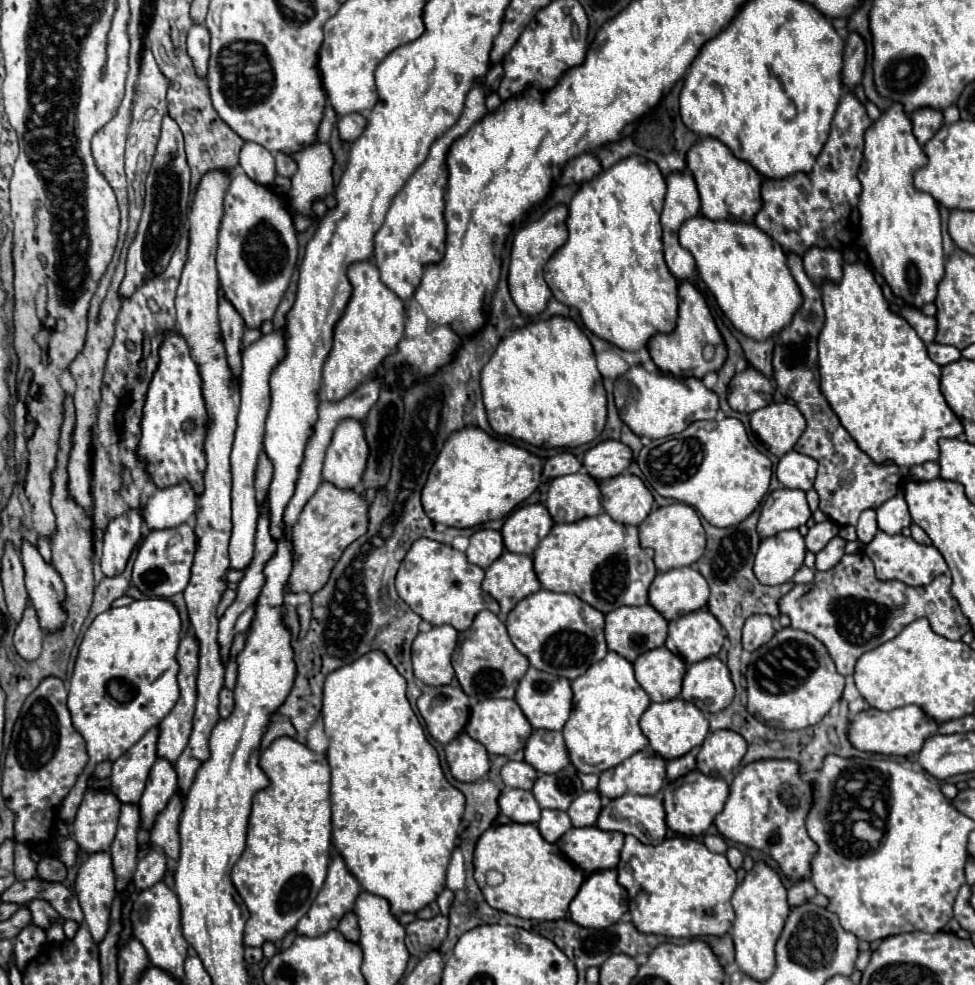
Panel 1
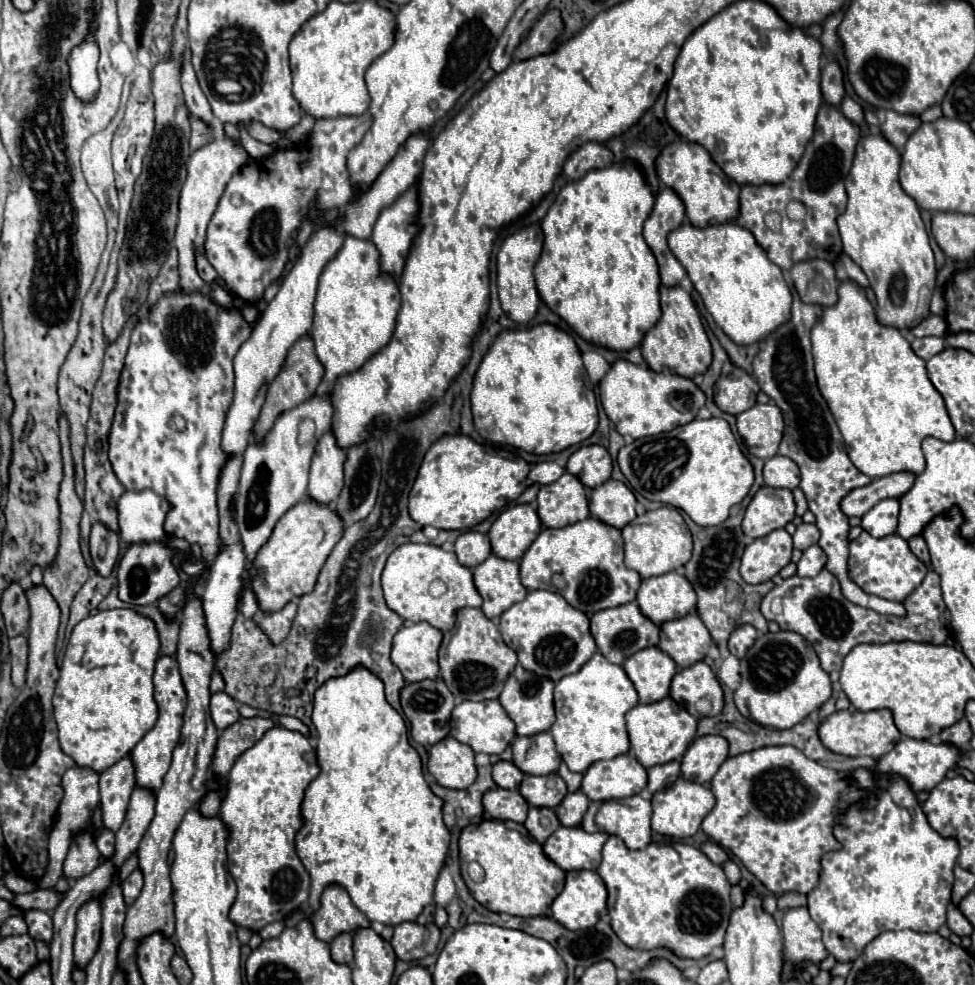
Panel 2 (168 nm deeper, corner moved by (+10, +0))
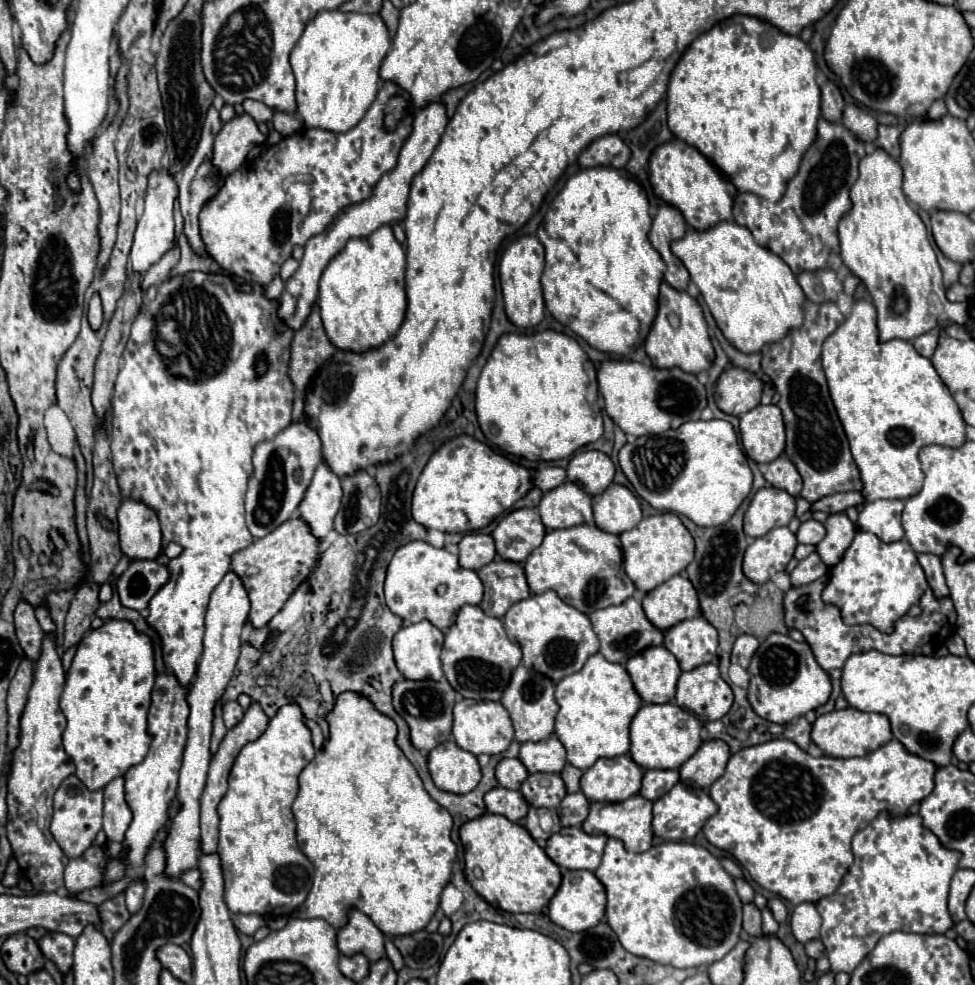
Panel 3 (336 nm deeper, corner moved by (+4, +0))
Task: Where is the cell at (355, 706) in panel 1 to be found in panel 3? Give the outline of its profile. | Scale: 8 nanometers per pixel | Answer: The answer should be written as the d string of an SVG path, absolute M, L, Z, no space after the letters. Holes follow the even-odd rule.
M346 691L338 697L332 713L326 717L328 725L330 725L330 739L328 743L324 743L322 751L316 753L316 757L306 765L306 769L302 769L300 773L300 793L294 801L294 819L296 819L296 835L298 835L298 845L302 849L302 853L314 863L316 871L314 871L314 885L310 889L308 899L304 901L302 907L296 909L294 915L298 917L320 917L324 921L328 921L334 929L342 929L346 919L348 919L348 911L350 909L358 909L364 915L368 915L374 925L384 933L384 935L406 935L406 933L416 933L420 929L424 929L428 925L428 921L432 919L432 915L438 909L440 903L440 893L442 889L448 885L450 875L452 875L452 863L456 857L456 845L450 839L450 829L452 829L452 817L450 813L446 813L446 809L442 809L424 789L414 765L404 757L404 753L398 749L396 745L396 725L392 719L388 719L386 715L378 713L374 709L374 705L352 691Z

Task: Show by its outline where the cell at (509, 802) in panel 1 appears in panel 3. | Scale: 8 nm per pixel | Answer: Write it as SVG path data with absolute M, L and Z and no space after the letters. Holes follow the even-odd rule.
M504 787L490 789L484 797L484 805L488 813L504 815L510 821L522 821L528 813L528 803L522 797L522 793Z

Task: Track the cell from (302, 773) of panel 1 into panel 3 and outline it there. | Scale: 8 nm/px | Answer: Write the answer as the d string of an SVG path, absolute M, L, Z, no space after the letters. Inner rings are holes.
M296 703L282 705L266 731L238 753L228 791L218 803L218 857L224 873L224 901L232 913L270 915L280 907L294 909L308 897L314 867L298 847L292 803L298 795L298 775L312 759L310 729Z

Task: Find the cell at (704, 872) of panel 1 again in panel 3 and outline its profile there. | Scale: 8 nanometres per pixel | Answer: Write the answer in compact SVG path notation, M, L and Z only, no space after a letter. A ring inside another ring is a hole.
M608 839L606 843L606 849L604 849L604 857L602 857L602 863L600 867L594 871L594 875L600 879L600 883L604 885L606 889L606 919L608 919L608 925L614 929L614 933L618 935L618 941L622 943L622 947L626 951L630 951L632 955L638 955L638 957L646 957L654 963L660 963L660 965L670 965L670 967L678 967L678 969L688 969L688 967L702 967L702 965L712 965L714 961L722 959L730 949L734 949L734 945L742 939L742 901L734 889L734 879L724 871L724 867L720 865L720 861L710 853L706 851L704 847L700 845L694 845L694 843L680 843L680 841L666 841L666 843L660 843L656 847L650 847L648 851L644 853L630 853L624 849L622 841L618 839Z

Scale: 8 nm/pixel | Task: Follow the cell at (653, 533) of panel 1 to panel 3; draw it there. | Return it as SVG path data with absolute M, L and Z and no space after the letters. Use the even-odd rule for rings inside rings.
M660 513L642 519L634 529L624 531L620 541L624 553L624 571L640 593L648 593L670 577L678 575L694 559L694 539L674 513Z

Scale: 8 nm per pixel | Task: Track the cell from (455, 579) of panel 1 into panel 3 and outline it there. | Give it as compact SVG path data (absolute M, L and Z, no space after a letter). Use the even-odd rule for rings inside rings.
M410 541L398 547L388 565L384 583L386 605L394 615L410 623L428 619L444 633L452 625L462 605L480 605L482 591L480 577L474 571L460 567L458 555L448 553L446 549L436 549L426 541Z

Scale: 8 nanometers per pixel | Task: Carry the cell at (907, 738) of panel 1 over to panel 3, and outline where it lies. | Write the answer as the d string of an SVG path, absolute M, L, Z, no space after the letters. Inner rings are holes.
M846 707L842 711L830 711L830 713L820 715L812 725L810 737L824 755L846 759L846 757L862 757L878 749L880 745L892 739L892 731L890 731L890 721L886 715L864 713L854 707Z

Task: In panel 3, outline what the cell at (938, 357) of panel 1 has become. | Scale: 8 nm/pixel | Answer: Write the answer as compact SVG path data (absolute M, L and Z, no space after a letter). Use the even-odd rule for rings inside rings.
M924 333L924 335L916 337L916 339L912 339L912 345L922 357L932 357L932 353L934 353L934 349L938 345L938 337L934 333Z

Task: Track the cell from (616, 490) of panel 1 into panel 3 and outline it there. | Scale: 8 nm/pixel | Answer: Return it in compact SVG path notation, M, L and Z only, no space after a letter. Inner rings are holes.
M612 483L604 493L592 497L592 509L596 527L614 535L636 527L642 519L636 495L628 487L616 483Z

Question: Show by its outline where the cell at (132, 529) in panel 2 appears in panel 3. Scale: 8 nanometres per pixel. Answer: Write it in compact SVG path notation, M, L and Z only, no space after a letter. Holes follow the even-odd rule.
M124 499L118 509L120 549L128 559L156 559L162 549L158 515L142 501Z

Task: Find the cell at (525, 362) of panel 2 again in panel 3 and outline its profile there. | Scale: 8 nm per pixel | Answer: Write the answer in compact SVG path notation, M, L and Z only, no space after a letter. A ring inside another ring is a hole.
M538 331L532 335L506 333L490 353L476 387L476 415L484 437L504 453L530 461L558 461L570 457L580 447L598 441L603 435L603 411L598 405L596 369L576 339L556 333Z

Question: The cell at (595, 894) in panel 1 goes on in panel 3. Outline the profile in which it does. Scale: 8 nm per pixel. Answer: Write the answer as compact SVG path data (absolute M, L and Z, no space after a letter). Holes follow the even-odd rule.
M562 871L562 883L556 895L548 903L548 917L552 923L564 927L566 931L582 931L600 923L606 909L604 885L596 879L592 871Z

